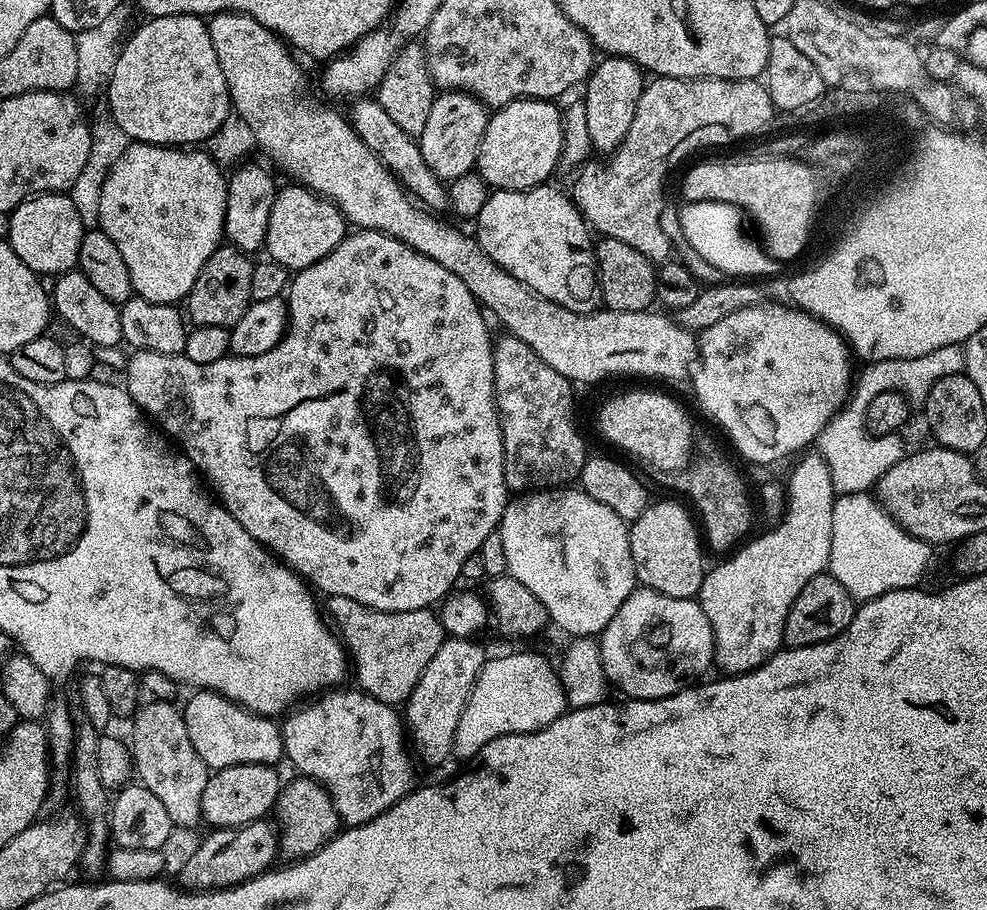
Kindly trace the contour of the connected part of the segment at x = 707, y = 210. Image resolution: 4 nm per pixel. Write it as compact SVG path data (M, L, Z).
M690 200L679 205L682 233L698 254L706 258L711 266L717 267L728 278L756 278L752 276L768 276L775 268L777 261L764 251L763 243L755 235L748 233L749 225L740 209L726 202L706 202L705 200Z

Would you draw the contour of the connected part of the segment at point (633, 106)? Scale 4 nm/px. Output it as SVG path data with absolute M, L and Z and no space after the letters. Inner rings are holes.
M605 55L593 67L591 76L582 88L582 102L586 106L590 142L597 153L611 154L624 141L626 130L630 130L630 122L634 122L634 110L638 110L638 98L642 98L645 83L645 69L639 68L630 58Z

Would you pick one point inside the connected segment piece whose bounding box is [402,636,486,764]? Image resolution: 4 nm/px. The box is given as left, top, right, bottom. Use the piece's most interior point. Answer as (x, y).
(432, 711)

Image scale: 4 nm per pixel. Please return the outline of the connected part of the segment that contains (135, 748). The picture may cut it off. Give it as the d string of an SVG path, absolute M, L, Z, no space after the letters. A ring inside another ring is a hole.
M149 699L141 703L131 717L132 762L139 783L156 795L158 802L166 806L166 814L170 814L173 825L192 828L202 820L202 794L210 770L194 750L194 742L190 742L190 734L186 734L184 713L175 703L167 700Z

